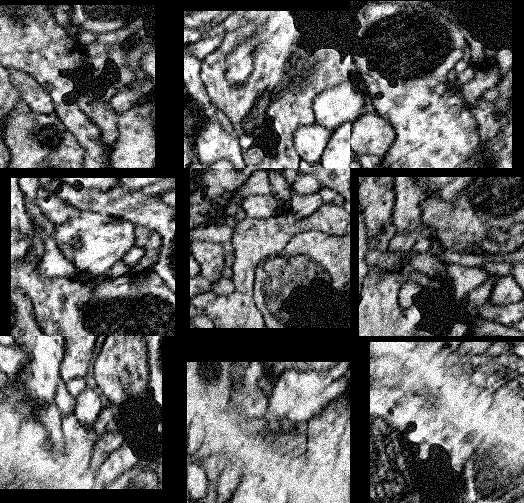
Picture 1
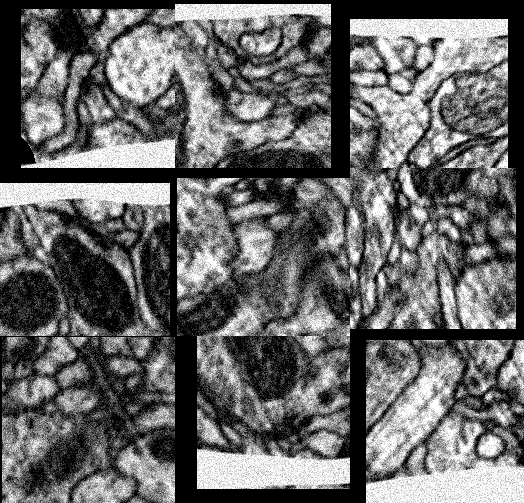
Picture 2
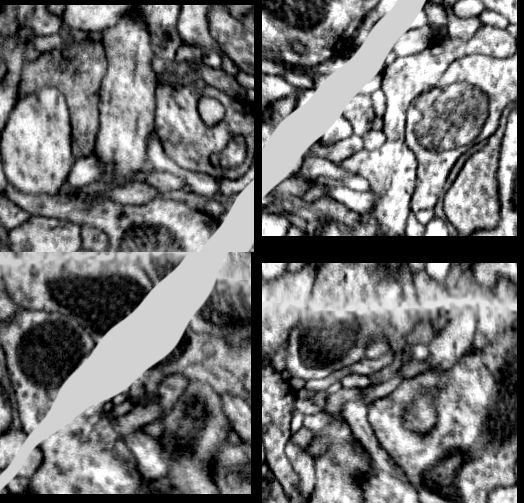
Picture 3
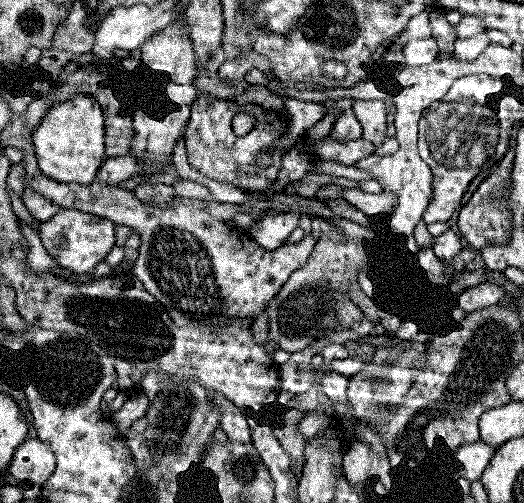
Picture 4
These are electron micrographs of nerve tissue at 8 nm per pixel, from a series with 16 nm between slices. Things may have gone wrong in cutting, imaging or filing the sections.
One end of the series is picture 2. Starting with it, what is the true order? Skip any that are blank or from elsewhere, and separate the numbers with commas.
2, 3, 1, 4

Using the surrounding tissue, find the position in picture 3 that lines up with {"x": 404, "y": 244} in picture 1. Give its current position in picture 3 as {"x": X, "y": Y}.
{"x": 193, "y": 55}

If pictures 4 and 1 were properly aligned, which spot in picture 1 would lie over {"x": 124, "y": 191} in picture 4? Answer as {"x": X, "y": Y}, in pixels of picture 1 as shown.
{"x": 148, "y": 195}

